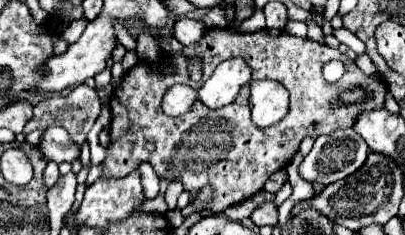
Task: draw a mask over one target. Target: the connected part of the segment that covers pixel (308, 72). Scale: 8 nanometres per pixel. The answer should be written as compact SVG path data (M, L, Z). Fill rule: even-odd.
M211 29L203 35L203 39L199 41L199 45L191 45L191 47L185 47L181 55L173 55L173 57L167 57L167 63L151 63L151 61L139 61L131 71L129 75L121 81L121 85L115 87L113 91L113 97L111 97L111 131L109 131L109 137L111 137L111 143L109 143L109 153L105 157L105 169L101 175L127 175L129 171L135 171L139 167L141 161L149 161L157 175L159 177L165 177L167 181L183 181L185 189L191 191L191 197L197 195L197 191L203 187L203 185L213 185L215 193L213 193L213 203L209 203L207 209L215 211L215 213L221 213L225 211L227 207L231 205L237 205L239 201L245 201L249 197L253 197L257 191L263 189L265 181L277 171L277 169L283 169L293 153L299 149L299 143L303 137L307 135L313 135L313 137L319 137L323 133L331 133L335 129L347 129L353 125L353 119L355 115L359 115L361 111L371 111L371 109L381 109L383 107L383 101L385 101L385 91L387 91L387 85L381 77L365 77L363 71L343 53L339 53L337 49L333 47L327 47L325 43L315 43L311 39L301 39L301 37L293 37L285 31L269 31L269 29L263 29L263 31L257 31L257 33L233 33L233 31L227 31L227 29ZM231 57L241 57L247 61L247 65L251 67L251 81L271 79L279 81L285 85L287 91L291 93L291 107L289 107L289 113L287 117L281 119L281 123L275 123L271 127L255 127L253 121L251 121L251 112L249 108L250 97L250 85L252 82L247 83L241 87L237 99L231 103L231 105L225 105L223 109L209 109L205 103L201 103L199 99L193 103L191 111L185 113L185 115L179 115L179 117L167 117L161 109L161 99L165 95L165 91L175 85L175 83L183 83L183 85L189 85L193 89L199 89L215 71L215 67ZM195 59L201 63L201 69L203 69L203 79L199 83L191 81L189 77L189 61ZM331 59L341 59L343 65L345 65L345 75L337 81L337 83L327 83L323 79L323 65ZM173 63L175 65L175 75L169 73L167 65ZM351 89L361 89L367 93L367 97L363 101L357 101L357 103L343 103L339 95L351 91ZM211 123L223 123L225 125L225 133L219 135L219 131L211 129L209 125ZM223 155L215 165L209 165L215 157Z

